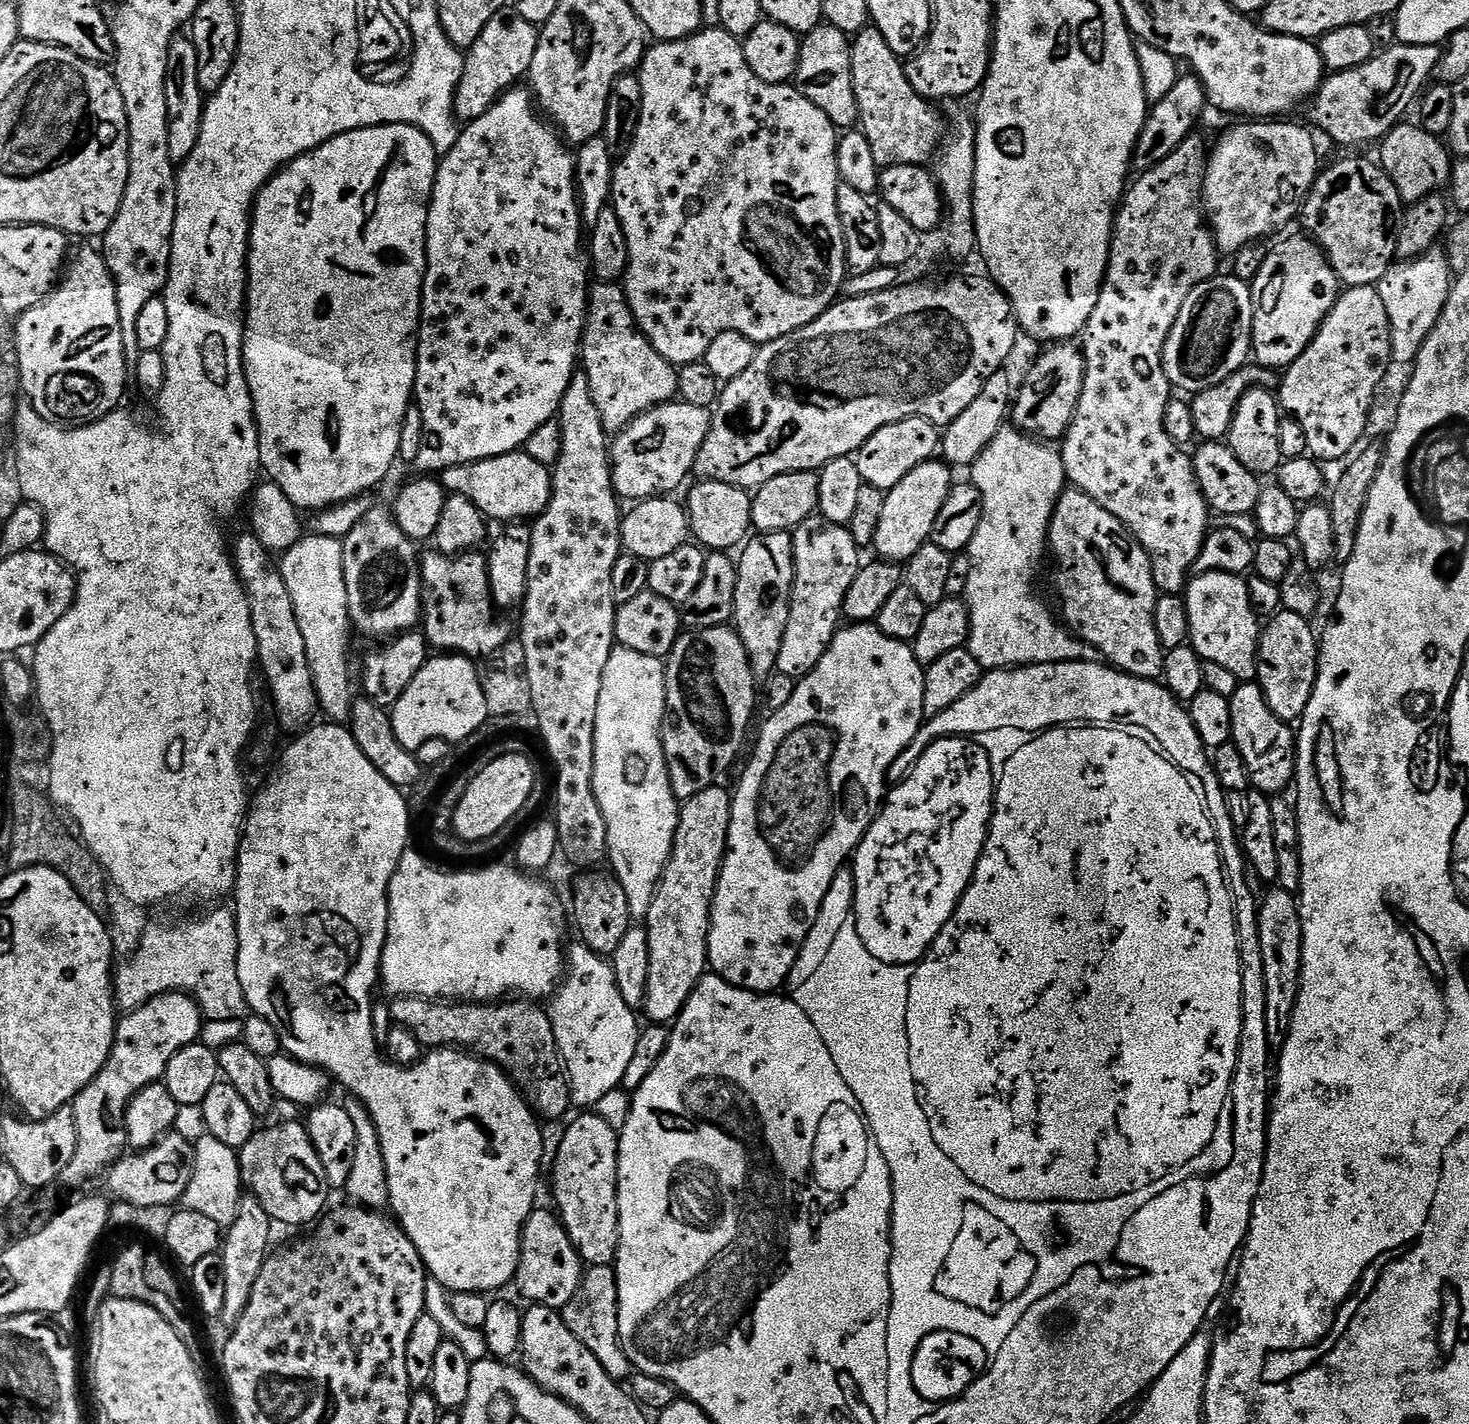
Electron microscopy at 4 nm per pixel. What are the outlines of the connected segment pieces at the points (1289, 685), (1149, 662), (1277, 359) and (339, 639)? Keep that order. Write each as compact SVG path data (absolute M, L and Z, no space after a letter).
M1282 610L1263 625L1260 651L1256 654L1256 680L1266 702L1278 718L1299 721L1316 689L1316 673L1320 671L1318 636L1312 633L1309 617Z
M1068 488L1052 515L1048 546L1051 559L1056 559L1052 580L1060 595L1063 623L1100 651L1111 667L1143 680L1159 681L1166 649L1154 624L1158 589L1150 558L1134 534L1088 495Z
M1292 236L1281 244L1271 245L1256 280L1250 284L1254 305L1252 350L1255 363L1261 368L1284 370L1293 364L1306 350L1306 346L1310 346L1310 342L1316 337L1316 331L1323 326L1324 319L1330 314L1342 291L1340 280L1324 255L1324 249L1315 240L1304 236Z
M308 534L303 537L298 543L287 552L283 553L282 559L278 564L282 578L286 582L286 590L290 590L290 602L294 602L294 614L298 614L298 626L302 630L302 639L306 641L306 654L308 655L308 661L310 662L310 670L312 671L312 677L314 678L314 690L316 691L316 697L320 703L319 711L324 712L329 721L332 722L344 722L351 717L352 705L354 703L354 695L352 696L352 672L348 669L348 639L354 636L354 629L352 626L352 619L348 613L348 574L346 571L346 557L344 554L344 542L343 540L335 540L329 536L318 536L315 534Z

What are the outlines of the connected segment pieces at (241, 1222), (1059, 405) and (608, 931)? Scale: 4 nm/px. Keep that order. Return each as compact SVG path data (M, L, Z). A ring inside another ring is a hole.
M252 1194L245 1195L238 1206L238 1214L234 1222L227 1225L226 1235L222 1240L222 1255L226 1270L226 1302L219 1319L225 1320L225 1325L235 1324L242 1310L246 1310L246 1302L250 1302L250 1290L254 1288L254 1278L258 1278L265 1260L270 1255L268 1243L272 1240L272 1228L274 1228L274 1221L256 1197Z
M1056 342L1049 350L1041 351L1036 363L1026 372L1028 381L1024 389L1014 398L1014 407L1010 416L1015 427L1027 432L1033 438L1044 442L1059 441L1068 432L1070 422L1076 413L1078 398L1084 385L1084 354L1072 342Z
M586 870L578 875L580 876L572 886L570 914L571 917L572 914L574 916L580 934L579 939L591 951L602 957L609 957L620 946L620 942L632 927L634 920L626 890L623 890L615 873L608 870Z

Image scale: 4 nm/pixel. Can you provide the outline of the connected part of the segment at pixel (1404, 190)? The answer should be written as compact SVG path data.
M1401 122L1390 129L1388 135L1379 141L1380 157L1378 163L1398 190L1401 201L1411 206L1425 200L1427 196L1437 195L1449 187L1452 174L1453 157L1441 137L1430 134L1419 123Z

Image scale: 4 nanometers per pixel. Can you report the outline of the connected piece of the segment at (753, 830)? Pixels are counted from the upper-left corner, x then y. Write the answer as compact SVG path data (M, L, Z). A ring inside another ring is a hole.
M849 623L847 626L841 627L836 633L836 637L830 642L830 646L826 650L826 654L822 654L822 658L818 662L818 666L814 666L814 670L809 672L807 676L803 677L795 685L793 696L790 698L786 706L782 709L773 711L768 717L769 720L765 722L764 729L760 732L760 737L756 740L756 749L752 752L752 757L748 760L748 765L744 768L744 777L740 780L740 785L734 788L734 795L732 798L732 817L730 818L730 830L728 831L728 850L724 857L724 864L720 868L720 880L716 884L716 897L712 899L712 919L708 925L708 962L711 971L715 975L720 976L728 984L733 984L735 988L771 988L773 984L779 984L784 977L784 972L787 972L788 966L792 963L795 954L800 950L800 947L806 942L806 938L810 934L810 930L814 926L814 922L820 913L822 902L826 898L826 894L830 890L830 886L834 882L834 878L840 873L840 869L849 863L850 857L855 853L856 849L860 847L860 841L864 839L864 835L868 832L868 828L872 825L872 811L874 808L881 808L885 798L880 795L881 780L884 779L884 769L887 768L889 760L900 752L904 744L908 743L908 739L913 733L917 733L925 723L926 717L924 715L924 669L925 665L920 664L912 653L911 643L903 640L895 640L890 638L883 632L881 628L877 628L875 623Z

